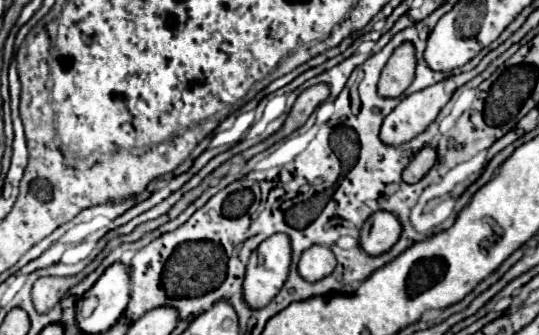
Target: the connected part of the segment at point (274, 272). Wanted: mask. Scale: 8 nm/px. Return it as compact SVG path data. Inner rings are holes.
M274 233L252 253L244 279L244 299L250 307L266 307L282 289L292 259L290 237Z

